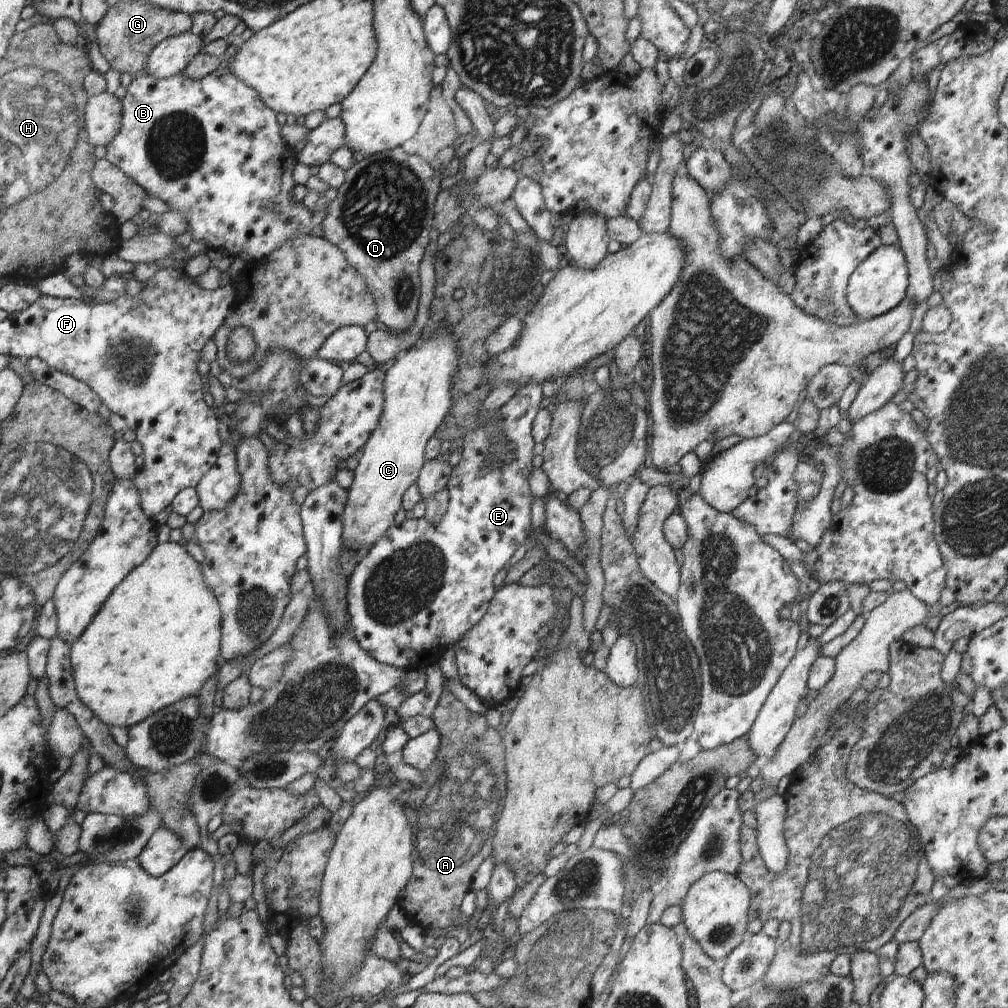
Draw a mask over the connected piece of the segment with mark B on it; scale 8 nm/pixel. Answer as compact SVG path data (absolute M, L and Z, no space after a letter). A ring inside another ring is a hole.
M222 64L215 72L199 80L191 80L184 77L183 72L170 79L156 79L150 77L142 70L133 78L126 90L126 96L121 100L122 123L117 136L106 146L107 154L105 160L110 162L115 168L124 172L128 179L138 184L147 196L157 197L164 200L172 210L184 212L187 216L188 226L185 233L190 233L193 240L203 240L208 244L208 248L219 250L233 258L240 258L242 261L258 261L268 254L277 250L291 239L299 235L313 234L315 229L323 222L325 216L324 206L315 206L312 210L306 208L302 203L292 200L295 182L293 181L293 171L297 165L297 151L288 152L289 146L280 136L281 128L277 124L277 115L267 108L257 93L244 85L243 81L237 80Z

